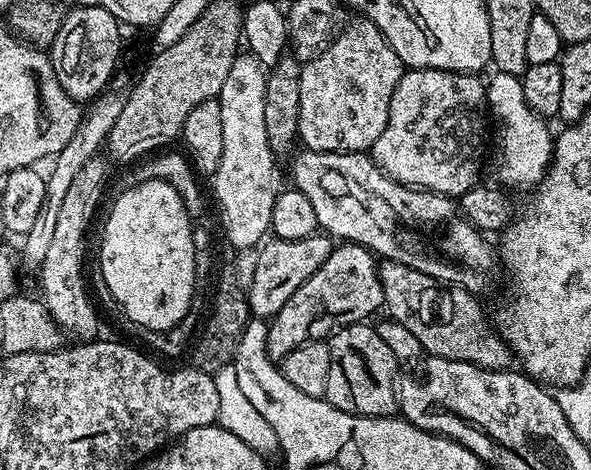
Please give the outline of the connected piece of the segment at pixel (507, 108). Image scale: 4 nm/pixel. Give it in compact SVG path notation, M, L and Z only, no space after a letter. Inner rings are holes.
M499 72L493 73L493 78L490 77L486 82L486 89L488 92L488 109L487 113L490 115L490 122L496 125L496 146L500 149L500 178L505 182L503 185L508 186L528 186L528 188L535 187L536 183L543 180L544 175L548 172L548 165L552 163L552 147L554 145L554 134L553 131L548 131L549 123L545 119L537 116L535 112L530 108L530 104L526 104L526 96L522 96L522 84L520 78L515 74L502 74Z

